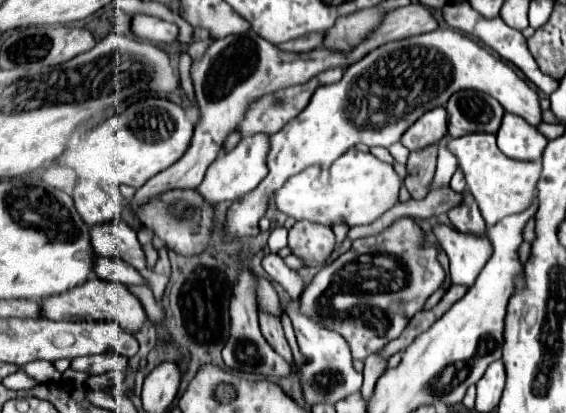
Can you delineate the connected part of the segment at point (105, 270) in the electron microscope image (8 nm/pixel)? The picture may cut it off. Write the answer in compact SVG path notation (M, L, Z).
M118 258L96 260L94 272L102 280L122 282L122 284L128 284L128 286L148 286L148 282L140 276L140 272L136 268L132 268L130 264L126 264L124 260L118 260Z

